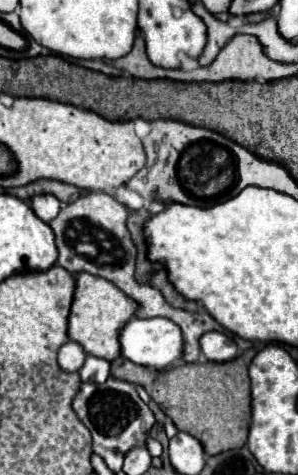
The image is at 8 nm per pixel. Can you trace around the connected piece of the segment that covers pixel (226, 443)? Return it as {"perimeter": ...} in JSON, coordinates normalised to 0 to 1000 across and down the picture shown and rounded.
{"perimeter":[[[836,735],[762,764],[614,764],[560,781],[453,768],[413,747],[372,760],[372,789],[453,811],[480,811],[500,836],[581,882],[601,907],[661,920],[701,958],[735,958],[768,945],[809,945],[829,928],[842,891],[842,827],[836,827]]]}

